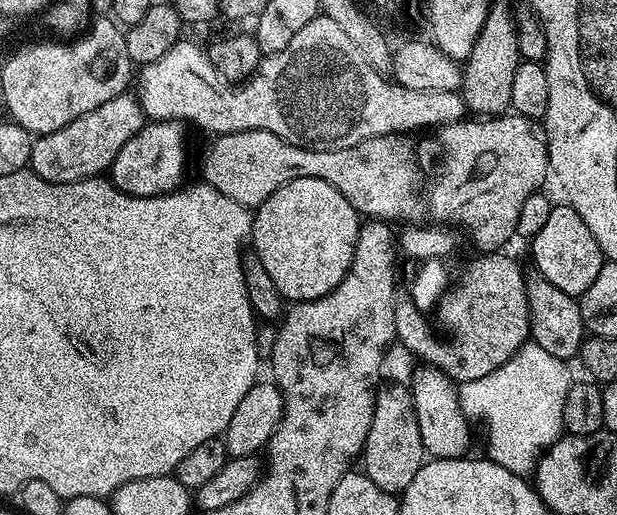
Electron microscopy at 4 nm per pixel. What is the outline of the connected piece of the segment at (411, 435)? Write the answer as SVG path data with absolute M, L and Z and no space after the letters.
M380 385L373 407L371 430L365 439L361 462L363 471L380 489L398 495L411 484L415 474L425 463L426 450L422 446L418 416L415 414L412 389L408 385Z

